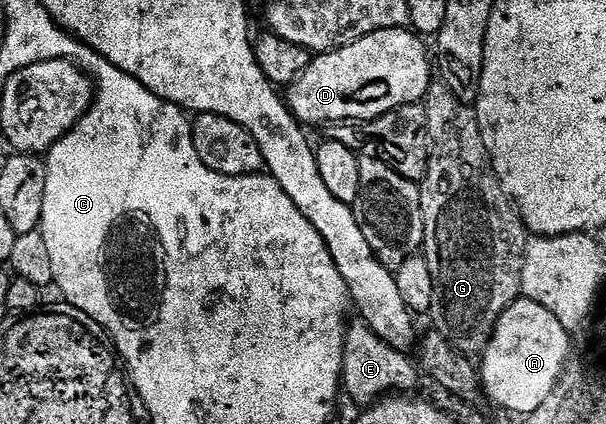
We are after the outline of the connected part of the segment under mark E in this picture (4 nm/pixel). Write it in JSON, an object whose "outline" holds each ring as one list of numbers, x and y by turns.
{"outline":[[354,322,348,325,341,367,344,395,349,395,360,406,372,406,390,394,412,393,417,376,418,365,406,353,387,346,387,342,383,342,383,338,376,336,366,324]]}

